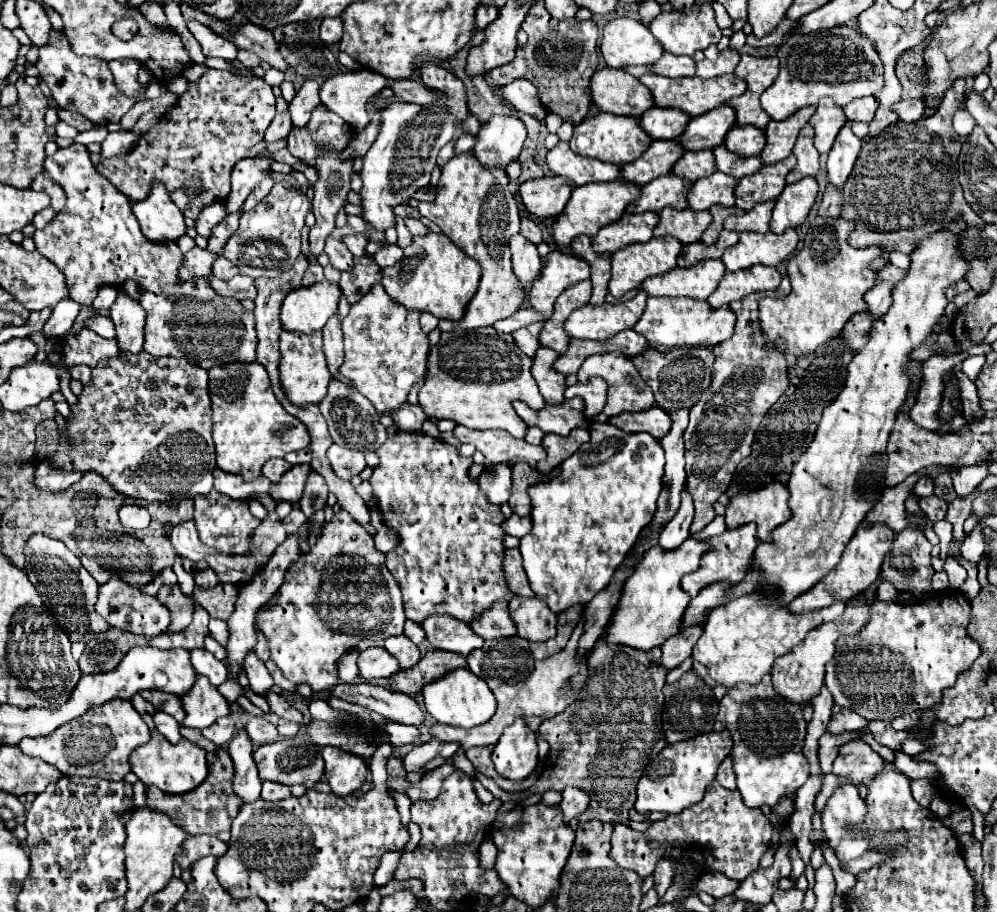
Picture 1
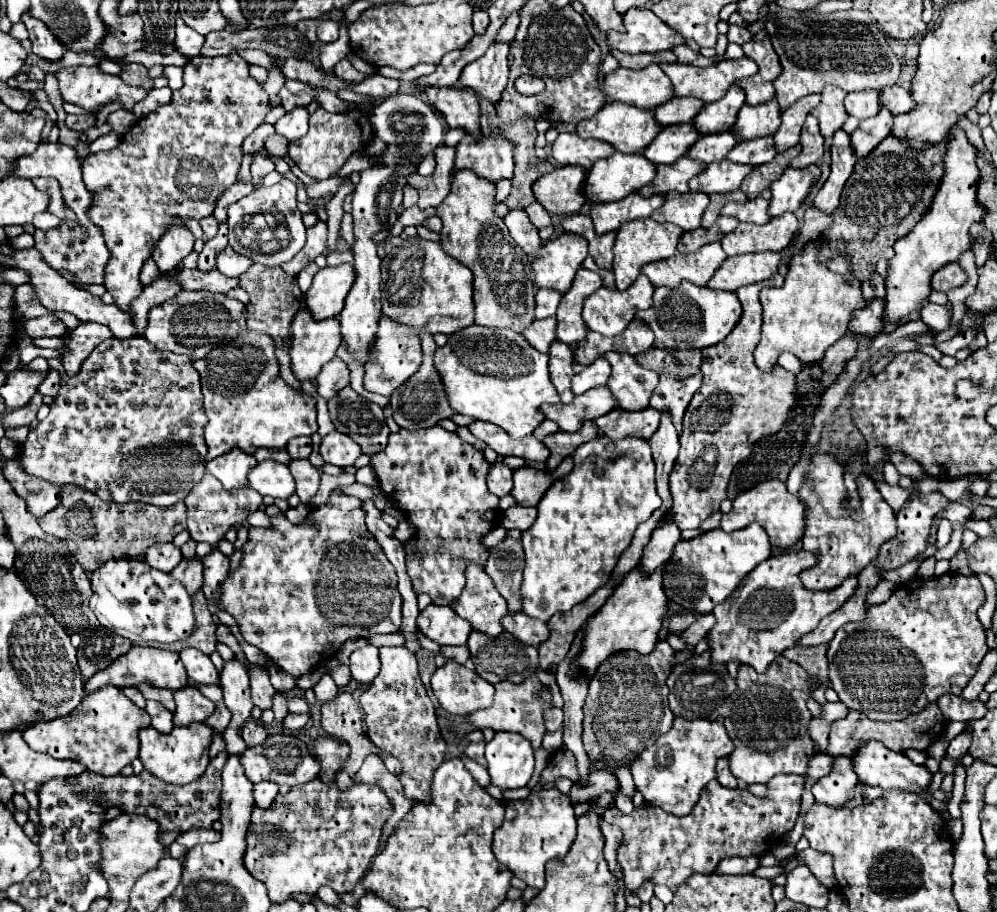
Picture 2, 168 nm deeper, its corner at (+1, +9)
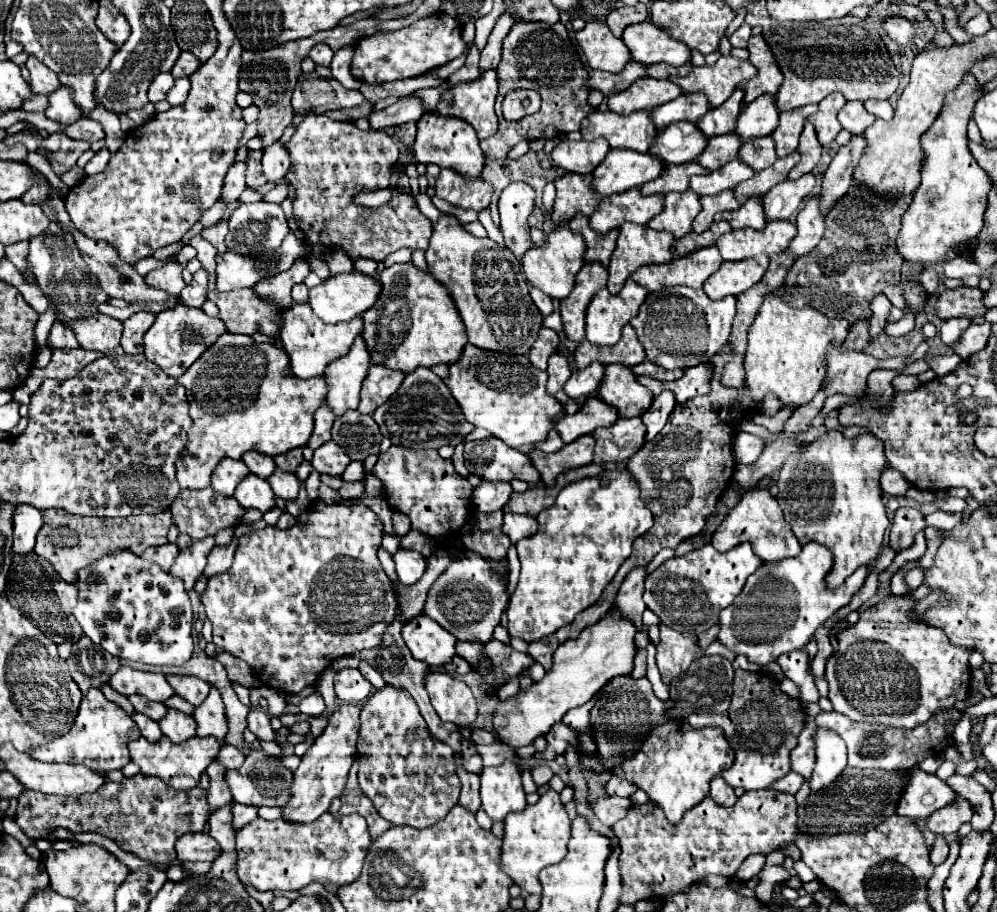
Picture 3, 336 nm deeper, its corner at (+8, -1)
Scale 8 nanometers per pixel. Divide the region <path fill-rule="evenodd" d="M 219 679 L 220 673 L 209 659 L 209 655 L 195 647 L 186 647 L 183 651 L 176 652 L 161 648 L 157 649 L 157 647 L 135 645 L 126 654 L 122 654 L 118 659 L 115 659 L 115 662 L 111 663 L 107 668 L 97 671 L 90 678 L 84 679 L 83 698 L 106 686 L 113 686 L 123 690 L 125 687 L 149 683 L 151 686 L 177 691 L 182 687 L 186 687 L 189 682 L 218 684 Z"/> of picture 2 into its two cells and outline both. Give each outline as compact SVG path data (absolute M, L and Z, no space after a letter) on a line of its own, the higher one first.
M132 646L130 651L120 655L107 668L97 671L90 678L84 679L83 698L106 686L113 686L123 690L125 687L139 686L140 683L149 683L151 686L170 691L177 691L182 687L186 687L189 680L187 670L184 670L184 665L180 662L179 652L150 646Z
M186 647L179 652L180 662L187 670L189 682L199 684L218 684L220 673L209 659L209 655L195 647Z

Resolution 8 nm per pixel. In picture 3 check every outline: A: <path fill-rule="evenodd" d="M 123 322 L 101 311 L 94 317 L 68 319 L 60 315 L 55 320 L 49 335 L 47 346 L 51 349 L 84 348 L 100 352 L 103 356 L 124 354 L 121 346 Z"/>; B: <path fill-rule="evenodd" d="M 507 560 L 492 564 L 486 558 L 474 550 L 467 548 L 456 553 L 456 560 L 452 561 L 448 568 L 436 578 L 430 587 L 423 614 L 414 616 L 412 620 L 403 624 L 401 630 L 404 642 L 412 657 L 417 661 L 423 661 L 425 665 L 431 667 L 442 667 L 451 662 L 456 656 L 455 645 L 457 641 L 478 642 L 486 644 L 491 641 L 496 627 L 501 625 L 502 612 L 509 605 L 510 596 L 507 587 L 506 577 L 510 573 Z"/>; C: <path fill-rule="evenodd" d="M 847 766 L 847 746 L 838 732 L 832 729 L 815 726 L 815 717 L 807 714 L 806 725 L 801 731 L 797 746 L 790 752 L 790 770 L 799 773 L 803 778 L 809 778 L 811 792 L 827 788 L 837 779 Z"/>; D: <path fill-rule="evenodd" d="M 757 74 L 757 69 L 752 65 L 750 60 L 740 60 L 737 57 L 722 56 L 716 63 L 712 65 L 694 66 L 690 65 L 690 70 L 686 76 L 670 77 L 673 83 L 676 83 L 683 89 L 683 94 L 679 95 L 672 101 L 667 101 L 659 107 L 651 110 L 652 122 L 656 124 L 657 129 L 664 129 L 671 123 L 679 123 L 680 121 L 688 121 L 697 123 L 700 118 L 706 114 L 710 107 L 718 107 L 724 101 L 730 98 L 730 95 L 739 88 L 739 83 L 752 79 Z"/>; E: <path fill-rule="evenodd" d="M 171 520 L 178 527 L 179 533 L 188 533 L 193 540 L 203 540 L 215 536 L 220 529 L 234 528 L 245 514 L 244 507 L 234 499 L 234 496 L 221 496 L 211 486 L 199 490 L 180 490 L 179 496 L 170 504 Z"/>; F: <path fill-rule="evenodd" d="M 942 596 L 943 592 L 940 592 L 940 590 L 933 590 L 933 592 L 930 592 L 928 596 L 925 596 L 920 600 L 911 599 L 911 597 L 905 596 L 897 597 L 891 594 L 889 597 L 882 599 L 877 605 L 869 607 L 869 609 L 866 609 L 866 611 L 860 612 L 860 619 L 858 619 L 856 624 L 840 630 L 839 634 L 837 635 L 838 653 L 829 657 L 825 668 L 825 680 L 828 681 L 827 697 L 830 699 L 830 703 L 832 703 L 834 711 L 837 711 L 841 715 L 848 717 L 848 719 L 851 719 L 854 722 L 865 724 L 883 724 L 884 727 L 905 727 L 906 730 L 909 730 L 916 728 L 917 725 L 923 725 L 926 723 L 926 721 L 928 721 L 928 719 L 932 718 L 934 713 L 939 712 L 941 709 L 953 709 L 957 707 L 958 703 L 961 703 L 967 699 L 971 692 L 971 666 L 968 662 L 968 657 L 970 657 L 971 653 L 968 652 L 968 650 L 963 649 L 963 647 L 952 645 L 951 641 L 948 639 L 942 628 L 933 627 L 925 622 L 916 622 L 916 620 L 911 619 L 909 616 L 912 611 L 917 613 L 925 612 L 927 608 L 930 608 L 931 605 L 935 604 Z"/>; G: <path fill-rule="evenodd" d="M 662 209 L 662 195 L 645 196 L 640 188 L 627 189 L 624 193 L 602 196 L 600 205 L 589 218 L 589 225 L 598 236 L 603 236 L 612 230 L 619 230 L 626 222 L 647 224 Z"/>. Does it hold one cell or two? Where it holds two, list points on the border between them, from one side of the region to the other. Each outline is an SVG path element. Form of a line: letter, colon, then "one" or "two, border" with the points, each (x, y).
A: two, border (59, 318), (71, 329), (80, 347)
B: two, border (422, 614), (429, 616), (457, 640)
C: two, border (815, 726), (811, 733), (815, 761), (809, 777)
D: two, border (683, 93), (701, 91), (711, 105)
E: one
F: one
G: one

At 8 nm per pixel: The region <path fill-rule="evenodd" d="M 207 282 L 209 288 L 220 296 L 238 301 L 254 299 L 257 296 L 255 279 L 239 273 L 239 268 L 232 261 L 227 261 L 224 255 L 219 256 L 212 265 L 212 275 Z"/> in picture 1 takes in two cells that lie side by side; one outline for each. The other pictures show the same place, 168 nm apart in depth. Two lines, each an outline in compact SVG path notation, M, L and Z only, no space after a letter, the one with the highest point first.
M224 255L219 258L212 265L212 275L219 277L219 279L227 280L238 275L239 268L233 265L232 261L227 261Z
M241 273L227 280L210 275L207 282L209 288L212 288L220 296L233 298L238 301L254 299L257 296L255 279Z

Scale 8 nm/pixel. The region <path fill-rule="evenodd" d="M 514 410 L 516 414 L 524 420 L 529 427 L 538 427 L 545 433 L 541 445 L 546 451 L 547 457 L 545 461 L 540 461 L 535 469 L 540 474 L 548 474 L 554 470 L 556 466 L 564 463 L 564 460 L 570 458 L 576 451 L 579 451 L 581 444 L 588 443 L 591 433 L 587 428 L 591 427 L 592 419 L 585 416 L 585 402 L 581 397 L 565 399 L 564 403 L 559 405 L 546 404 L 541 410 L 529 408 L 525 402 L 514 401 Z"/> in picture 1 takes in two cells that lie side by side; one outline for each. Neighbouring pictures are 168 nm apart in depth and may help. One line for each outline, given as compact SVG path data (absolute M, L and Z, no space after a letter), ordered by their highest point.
M581 397L565 399L559 405L546 404L541 410L529 408L525 402L514 401L516 414L529 427L538 427L545 434L569 436L577 428L589 428L592 419L585 416L585 402Z
M577 428L569 436L559 436L557 434L545 434L541 445L546 451L545 461L540 461L535 469L540 474L548 474L556 466L564 463L576 451L579 451L581 444L588 443L591 433L586 428Z

